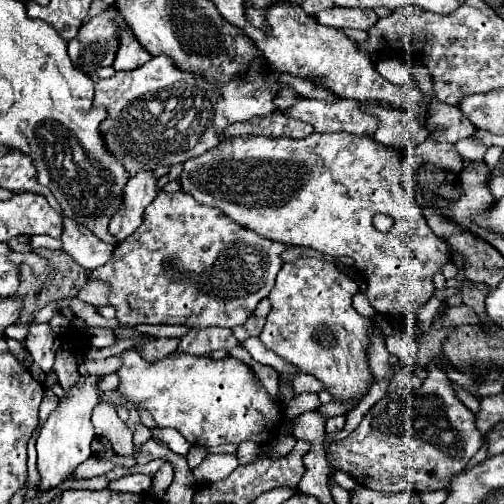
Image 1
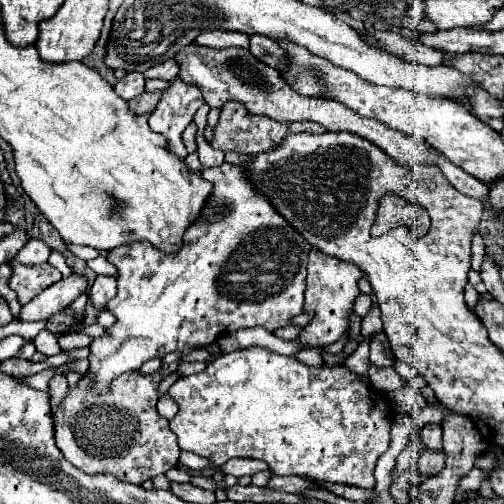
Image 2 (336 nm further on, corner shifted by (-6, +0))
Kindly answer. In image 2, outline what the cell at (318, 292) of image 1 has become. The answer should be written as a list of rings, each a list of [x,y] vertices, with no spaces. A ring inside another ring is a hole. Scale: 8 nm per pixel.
[[[318,249],[310,251],[304,311],[314,313],[314,319],[310,321],[310,325],[304,327],[304,331],[298,337],[298,341],[304,347],[324,347],[324,345],[336,343],[348,331],[348,327],[350,327],[348,315],[352,313],[352,303],[354,303],[356,295],[360,293],[360,289],[358,289],[360,277],[364,277],[364,271],[360,267],[356,267],[354,263],[324,255]]]

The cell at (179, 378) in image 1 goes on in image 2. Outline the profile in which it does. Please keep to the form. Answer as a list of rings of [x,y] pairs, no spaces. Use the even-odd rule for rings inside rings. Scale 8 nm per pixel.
[[[248,347],[216,357],[198,375],[180,377],[168,393],[180,407],[170,421],[170,429],[178,437],[178,447],[206,457],[214,467],[222,467],[234,457],[250,457],[266,461],[276,475],[302,475],[374,489],[376,461],[390,447],[394,411],[388,397],[384,399],[374,389],[368,391],[368,383],[346,365],[310,367],[296,357],[284,357],[264,347]]]

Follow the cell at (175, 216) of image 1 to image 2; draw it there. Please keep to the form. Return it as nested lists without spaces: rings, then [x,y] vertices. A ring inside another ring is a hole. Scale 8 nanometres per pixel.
[[[222,163],[212,169],[204,167],[202,175],[214,183],[214,189],[200,213],[200,221],[184,233],[188,239],[184,239],[178,253],[164,255],[150,243],[132,243],[132,247],[116,247],[108,253],[108,261],[114,263],[120,273],[118,293],[108,303],[108,311],[112,311],[118,321],[104,337],[94,339],[90,345],[88,371],[94,379],[94,391],[108,391],[112,379],[126,371],[140,369],[140,365],[152,357],[164,357],[172,351],[186,355],[188,349],[210,345],[218,337],[244,327],[264,327],[274,333],[304,311],[306,263],[312,245],[276,211],[268,197],[260,195],[244,167]]]

